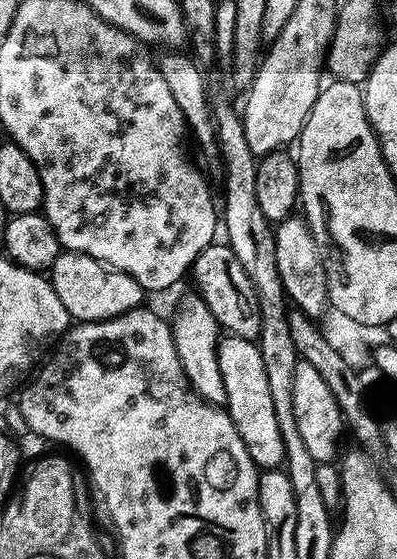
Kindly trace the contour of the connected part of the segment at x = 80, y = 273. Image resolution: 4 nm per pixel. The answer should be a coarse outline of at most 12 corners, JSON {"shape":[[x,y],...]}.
{"shape":[[63,251],[51,270],[74,322],[142,308],[131,274]]}

